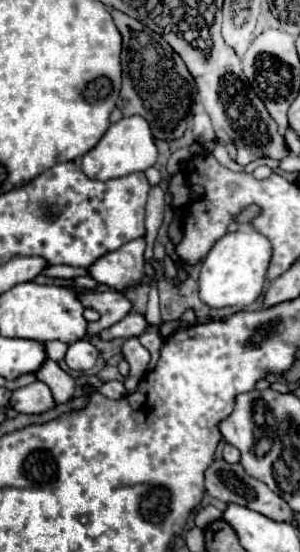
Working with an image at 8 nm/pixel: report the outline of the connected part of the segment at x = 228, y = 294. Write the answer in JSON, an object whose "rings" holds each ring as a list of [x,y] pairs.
{"rings":[[[228,232],[222,236],[202,262],[200,270],[200,300],[212,308],[246,308],[250,306],[264,288],[266,270],[270,264],[272,246],[260,232]]]}

